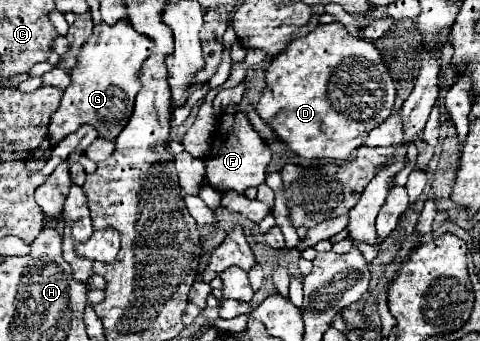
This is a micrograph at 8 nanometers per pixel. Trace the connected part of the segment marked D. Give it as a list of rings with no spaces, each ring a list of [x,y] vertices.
[[[340,23],[318,25],[312,33],[294,39],[266,69],[266,87],[256,105],[262,121],[276,137],[306,159],[346,159],[356,147],[364,145],[366,135],[378,127],[392,111],[396,89],[392,77],[382,63],[378,49],[360,37],[354,37]]]

